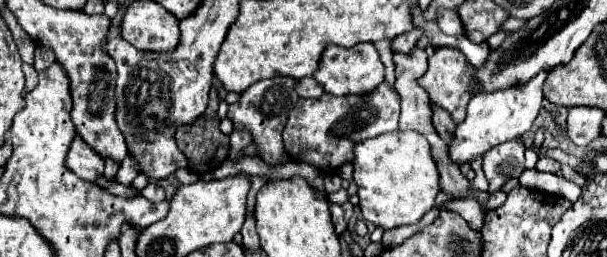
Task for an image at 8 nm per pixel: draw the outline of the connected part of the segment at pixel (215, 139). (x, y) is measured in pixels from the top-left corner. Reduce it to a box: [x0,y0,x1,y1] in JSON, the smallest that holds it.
[176,89,228,175]

